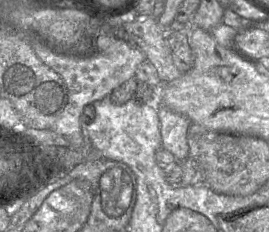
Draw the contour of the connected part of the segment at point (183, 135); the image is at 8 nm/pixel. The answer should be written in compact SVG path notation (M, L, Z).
M158 106L162 147L173 154L177 161L189 156L187 131L190 120L165 106Z

